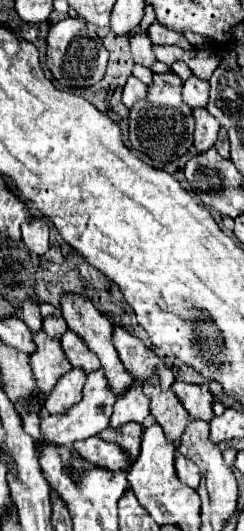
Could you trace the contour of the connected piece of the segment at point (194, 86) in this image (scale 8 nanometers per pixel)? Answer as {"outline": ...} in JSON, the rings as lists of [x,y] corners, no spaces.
{"outline":[[[191,76],[183,82],[183,100],[189,104],[189,108],[199,108],[209,102],[209,82],[199,80],[197,76]]]}

